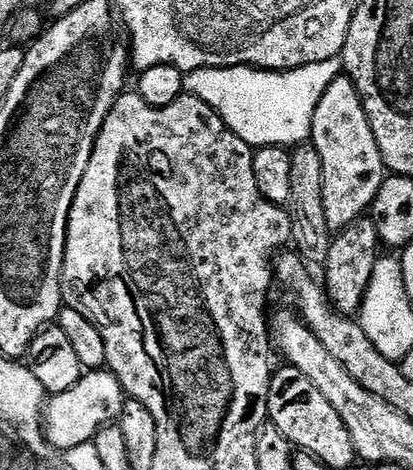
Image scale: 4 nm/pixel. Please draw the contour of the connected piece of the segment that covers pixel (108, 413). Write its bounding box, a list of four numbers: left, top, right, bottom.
[44,368,127,451]

